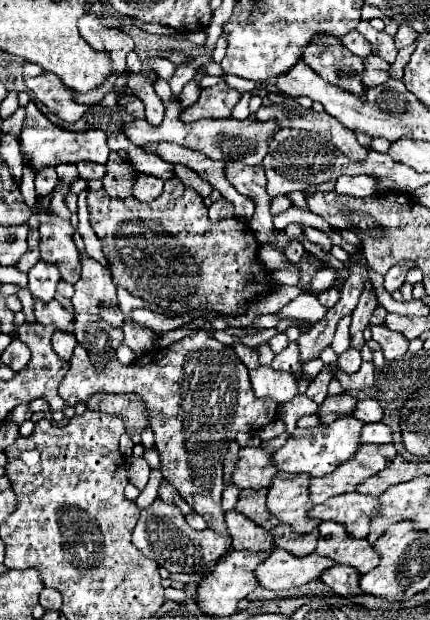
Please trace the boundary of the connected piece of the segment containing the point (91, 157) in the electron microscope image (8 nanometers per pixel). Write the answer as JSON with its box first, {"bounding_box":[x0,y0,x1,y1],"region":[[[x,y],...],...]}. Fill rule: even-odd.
{"bounding_box":[19,102,109,172],"region":[[[29,102],[25,106],[25,120],[23,120],[23,130],[19,134],[19,152],[27,160],[27,164],[39,172],[47,166],[59,166],[59,164],[79,164],[79,162],[95,162],[95,164],[107,164],[109,160],[109,146],[107,146],[107,136],[101,130],[87,130],[83,134],[79,132],[69,132],[53,126],[45,114],[39,112],[39,108]]]}

